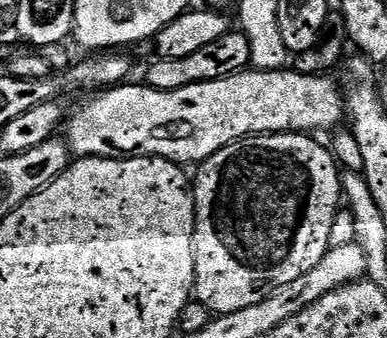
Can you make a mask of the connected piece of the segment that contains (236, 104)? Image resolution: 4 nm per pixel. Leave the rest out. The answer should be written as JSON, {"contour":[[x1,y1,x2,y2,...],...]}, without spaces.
{"contour":[[246,68,240,74,228,74,225,78,216,78,210,82,196,82,187,88,175,88,174,90,153,90,148,84,141,86,129,86,130,84,118,84,106,92,101,92,98,98,93,98,82,110,77,110,73,114,73,119,69,122,69,138,67,145,74,155,86,158,111,158,114,156,136,156,138,158,165,158,168,162,186,164,200,164,206,158,211,157,215,152,219,152,224,146,230,146,232,142,238,142,240,138,247,138,255,134,280,134,282,132,317,132,313,130,329,130,340,127,341,117,344,119,347,114,346,102,343,97,342,87,337,87,332,82,332,77,319,74,299,74,292,68,282,68,280,70,259,70,256,68]]}

